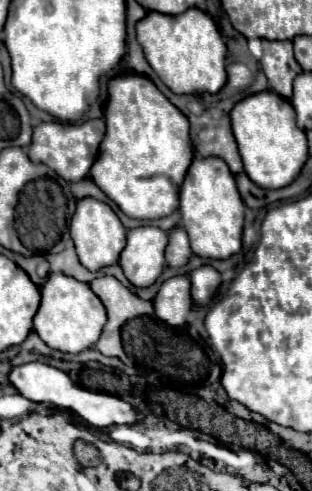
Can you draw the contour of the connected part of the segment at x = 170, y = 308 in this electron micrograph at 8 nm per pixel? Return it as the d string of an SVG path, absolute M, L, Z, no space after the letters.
M180 275L164 281L154 299L156 317L170 327L182 327L186 323L190 309L192 309L190 279Z

